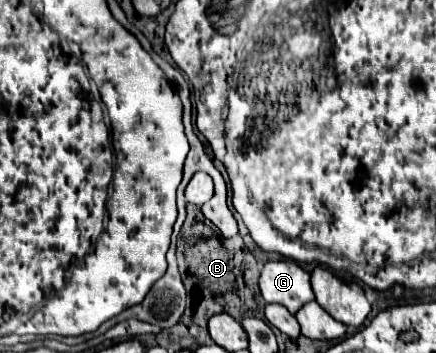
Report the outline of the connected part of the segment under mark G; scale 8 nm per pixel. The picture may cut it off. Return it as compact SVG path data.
M269 261L265 263L259 289L265 303L279 303L289 313L297 313L305 303L313 301L311 275L303 271L295 261Z

